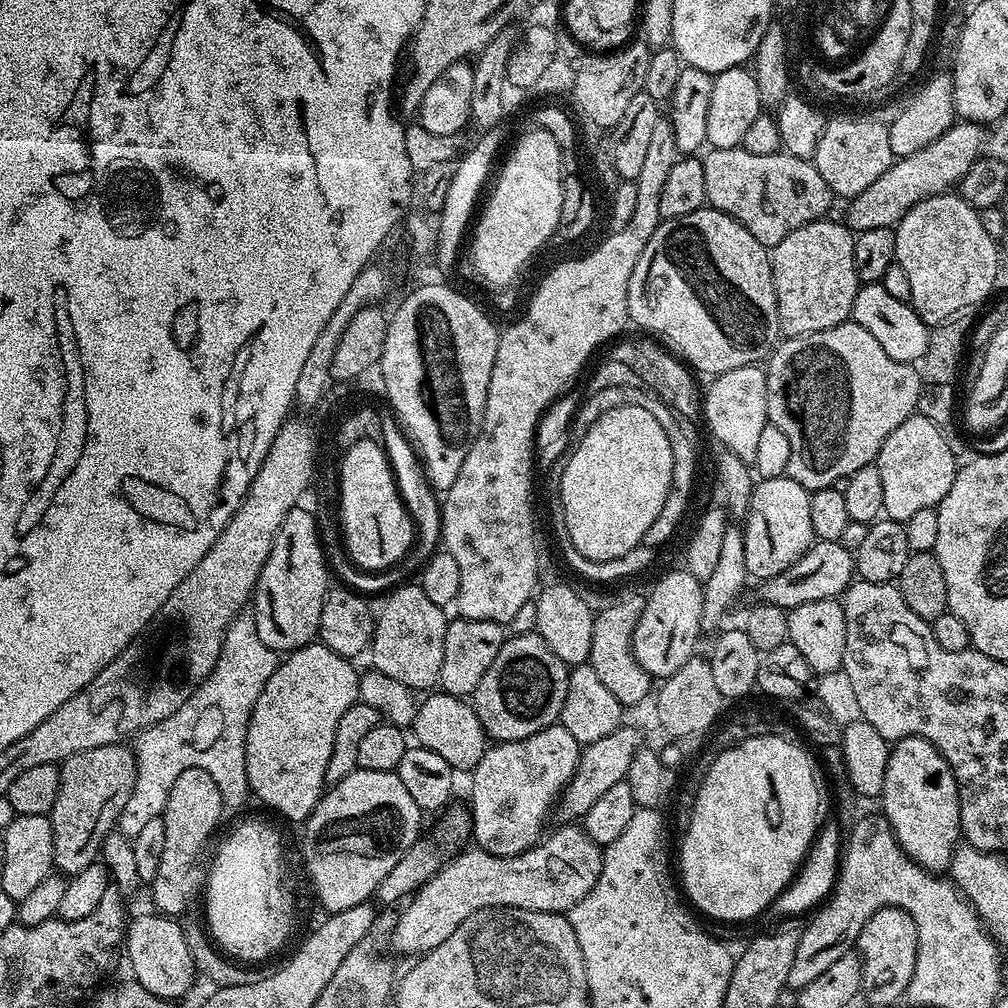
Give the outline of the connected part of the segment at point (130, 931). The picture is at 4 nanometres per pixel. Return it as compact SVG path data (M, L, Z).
M163 914L152 916L136 916L126 924L126 952L128 948L128 964L132 967L131 975L136 983L141 984L150 994L163 1000L179 1001L179 996L184 996L192 988L192 979L197 979L198 973L194 962L190 958L190 946L184 933L184 924L179 919Z

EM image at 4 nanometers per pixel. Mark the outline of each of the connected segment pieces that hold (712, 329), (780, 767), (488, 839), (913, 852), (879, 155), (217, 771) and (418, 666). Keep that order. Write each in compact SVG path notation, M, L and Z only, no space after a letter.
M711 206L682 218L661 220L654 234L650 234L650 242L642 246L634 274L630 274L628 319L644 331L641 333L651 334L670 346L697 373L719 374L738 366L760 364L782 336L769 249L746 226Z
M755 736L749 740L744 740L732 748L720 753L717 761L714 762L706 780L702 783L702 788L698 792L697 801L692 807L692 817L690 826L682 833L680 844L680 868L678 864L678 876L684 879L683 891L688 891L687 899L693 905L697 904L708 916L713 916L716 920L752 920L755 916L767 913L772 907L772 903L786 890L796 873L800 871L800 865L808 857L810 846L816 837L816 830L822 823L820 816L820 788L816 785L816 772L812 769L812 760L792 741L792 738L782 736Z
M559 722L551 724L530 738L506 740L493 743L482 754L476 768L471 769L472 776L472 835L475 847L486 850L495 856L517 856L539 844L545 835L544 823L548 820L548 811L563 797L564 789L580 765L582 745L576 741L570 730L563 728Z
M907 736L901 740L895 741L891 745L888 761L886 762L886 782L884 783L884 795L882 797L882 814L890 822L892 832L896 836L896 841L900 843L900 849L907 854L912 861L918 866L922 866L924 871L931 872L933 874L944 874L952 867L952 855L954 850L958 847L962 840L962 833L960 831L960 787L956 784L954 774L950 770L950 766L946 762L946 758L942 756L939 750L930 743L926 738L918 738L917 736Z
M840 116L837 120L829 119L825 123L822 138L818 138L814 163L832 193L837 197L851 198L860 196L866 186L878 182L878 178L890 170L893 159L888 124L885 121Z
M255 615L237 616L226 630L224 649L220 651L220 657L212 673L200 683L190 698L186 698L186 702L182 702L182 706L178 706L178 710L174 710L174 714L170 714L170 718L145 728L135 737L136 781L134 790L130 790L130 799L127 800L126 806L122 806L122 814L118 821L118 830L123 836L129 838L137 836L148 825L150 818L163 816L166 798L170 798L170 790L178 774L182 774L182 770L191 768L206 770L206 774L210 774L210 778L218 782L218 790L224 799L225 809L240 808L250 800L246 778L246 730L250 726L254 702L258 702L258 694L262 694L266 682L270 682L270 674L274 674L277 663L277 653L271 652L266 642L258 638Z
M405 582L391 589L385 596L388 597L384 600L384 609L378 612L376 616L376 629L372 635L372 643L370 645L370 657L372 656L371 667L375 669L375 671L386 674L389 678L395 678L398 682L402 682L402 686L406 686L407 688L413 690L421 690L420 688L428 688L424 690L435 689L437 685L439 685L440 675L442 674L442 650L446 646L446 630L450 623L449 617L444 617L444 615L446 615L445 609L434 606L434 602L430 602L430 598L426 598L426 594L422 594L419 583L416 582L412 582L412 584L411 582Z

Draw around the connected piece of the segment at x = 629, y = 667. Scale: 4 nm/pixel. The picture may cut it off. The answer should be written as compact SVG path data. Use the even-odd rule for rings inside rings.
M621 595L614 606L595 613L594 634L590 638L588 663L591 664L594 674L598 674L598 679L604 683L606 690L610 690L610 694L614 694L614 698L618 698L618 702L628 710L632 710L635 704L642 703L647 698L648 691L650 696L654 688L653 677L648 675L638 658L634 658L632 649L634 626L638 626L638 618L642 618L644 602L643 595Z

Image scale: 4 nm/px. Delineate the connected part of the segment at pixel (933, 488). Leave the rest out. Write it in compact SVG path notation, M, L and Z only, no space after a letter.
M919 414L906 418L906 422L882 442L882 450L874 461L878 474L882 474L883 515L889 520L903 522L918 514L918 510L940 505L956 477L956 455L930 418L922 418Z

